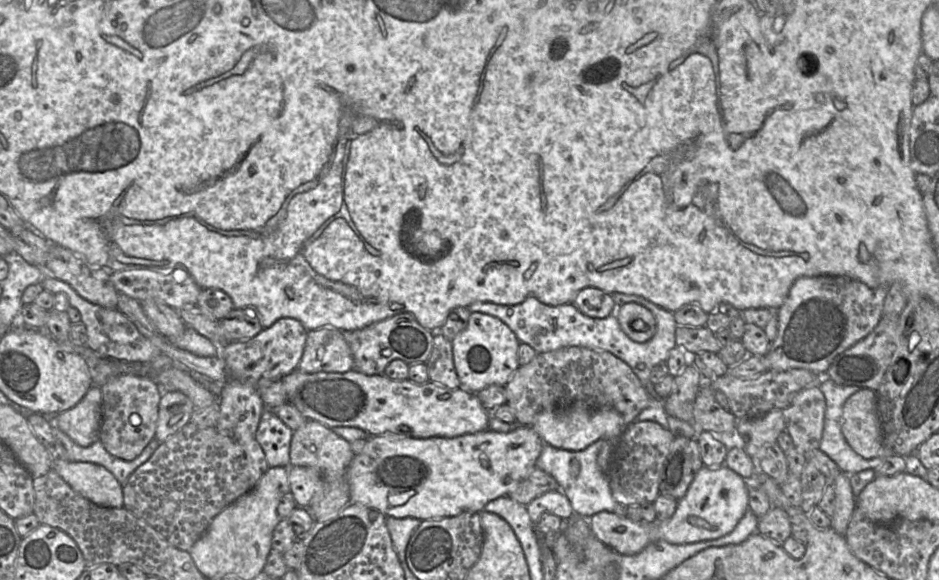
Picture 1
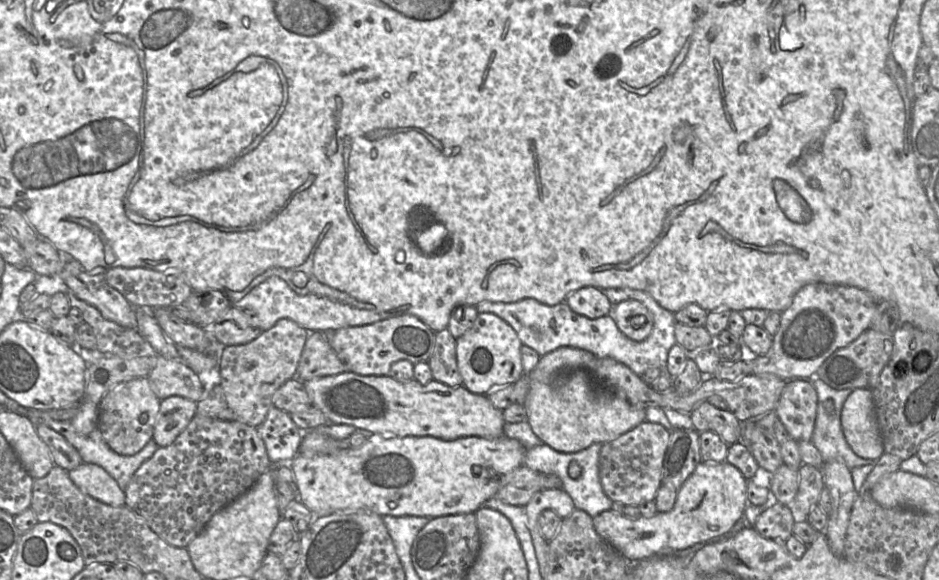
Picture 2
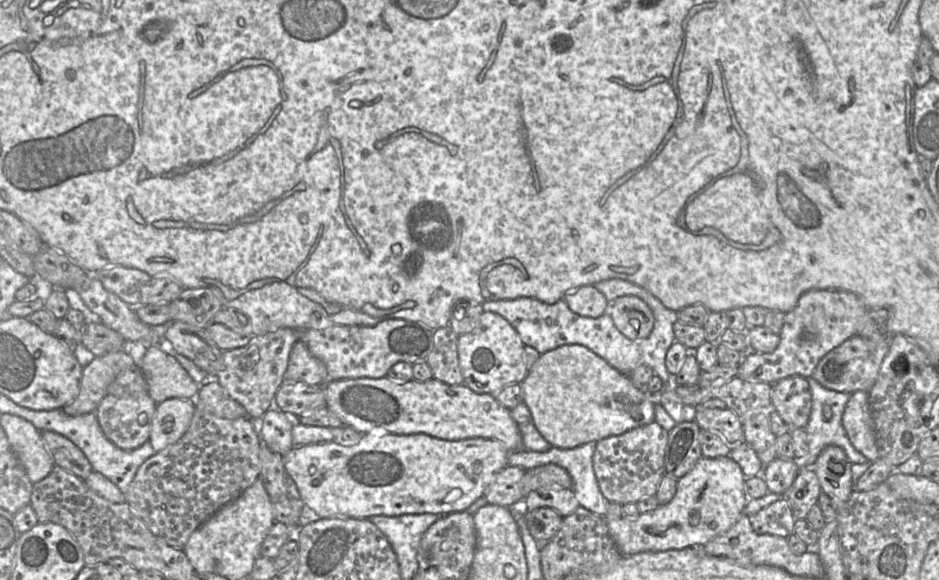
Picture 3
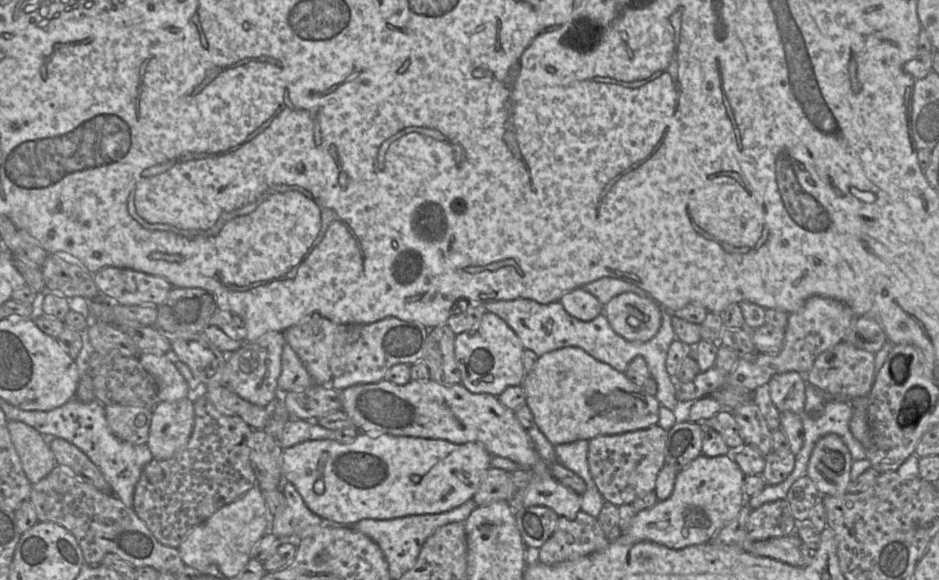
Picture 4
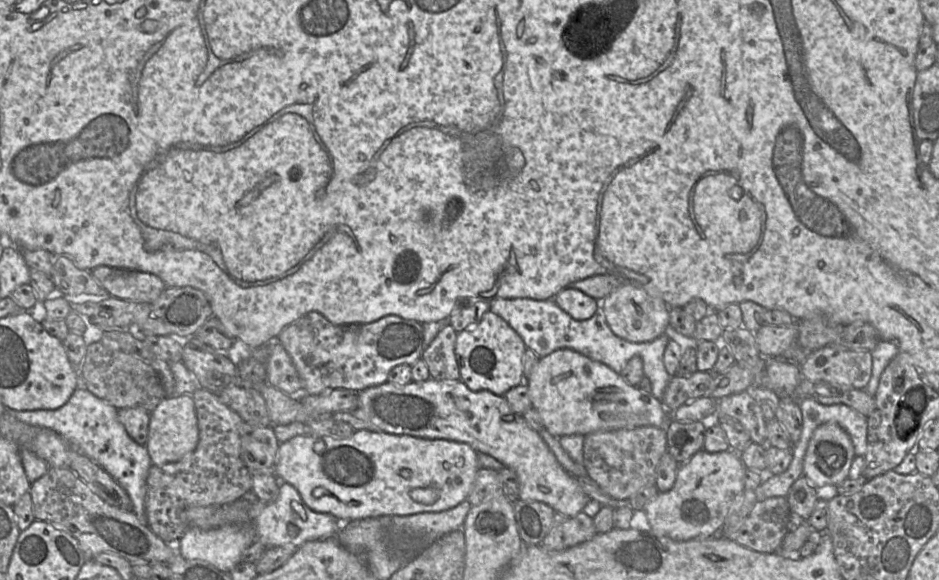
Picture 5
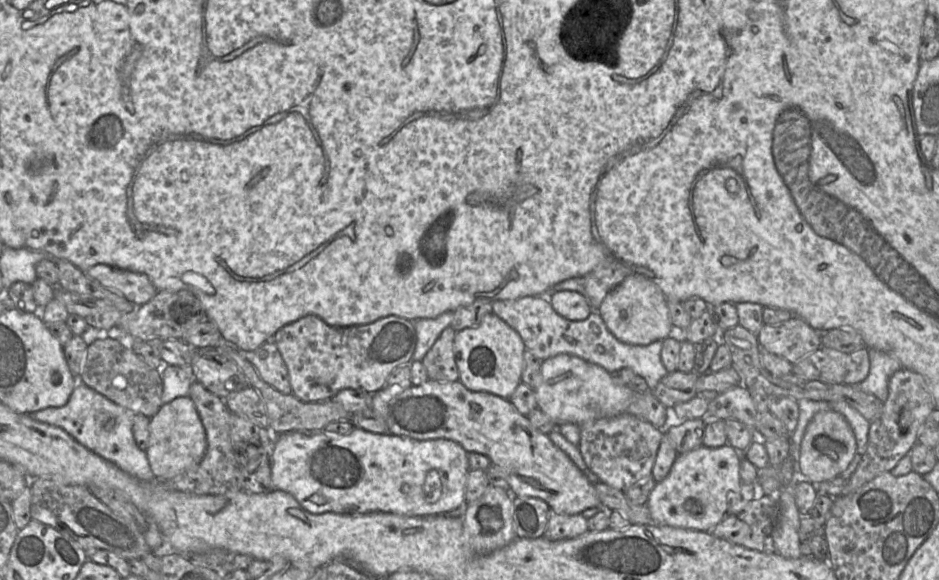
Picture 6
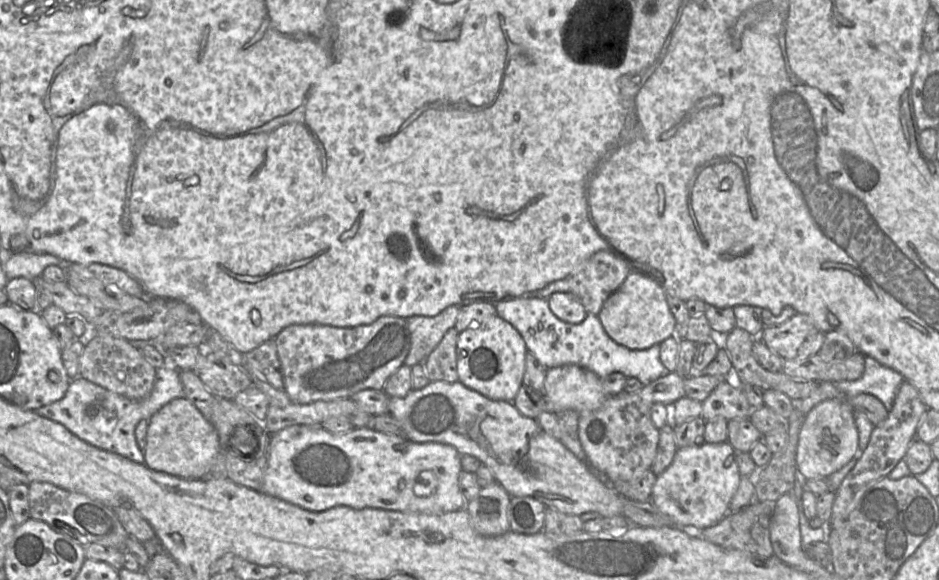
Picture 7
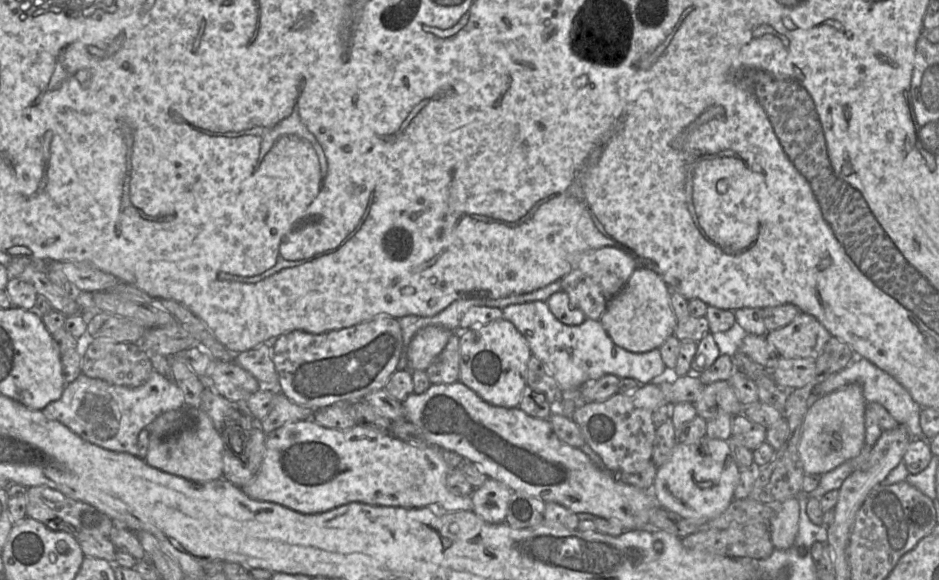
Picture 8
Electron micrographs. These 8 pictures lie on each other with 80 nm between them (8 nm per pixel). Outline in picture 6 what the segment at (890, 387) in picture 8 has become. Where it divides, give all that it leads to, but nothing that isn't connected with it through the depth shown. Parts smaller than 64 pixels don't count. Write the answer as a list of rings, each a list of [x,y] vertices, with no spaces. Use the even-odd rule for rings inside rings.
[[[868,348],[870,369],[867,377],[858,383],[849,384],[862,392],[873,394],[882,402],[888,396],[888,382],[890,377],[900,368],[900,362],[892,355]]]

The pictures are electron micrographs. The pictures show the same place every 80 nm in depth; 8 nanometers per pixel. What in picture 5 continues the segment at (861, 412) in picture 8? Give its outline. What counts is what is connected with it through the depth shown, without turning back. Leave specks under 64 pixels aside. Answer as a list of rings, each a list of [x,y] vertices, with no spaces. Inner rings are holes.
[[[835,422],[818,426],[808,443],[803,461],[803,475],[822,492],[838,494],[836,486],[848,478],[849,469],[855,456],[852,441],[847,432]]]

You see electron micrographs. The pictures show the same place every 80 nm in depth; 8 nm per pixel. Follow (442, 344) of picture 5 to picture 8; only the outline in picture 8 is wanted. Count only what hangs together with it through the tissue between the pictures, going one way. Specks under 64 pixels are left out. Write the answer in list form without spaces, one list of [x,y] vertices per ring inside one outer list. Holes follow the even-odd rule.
[[[453,331],[443,351],[425,370],[431,384],[451,384],[459,381],[460,331]]]

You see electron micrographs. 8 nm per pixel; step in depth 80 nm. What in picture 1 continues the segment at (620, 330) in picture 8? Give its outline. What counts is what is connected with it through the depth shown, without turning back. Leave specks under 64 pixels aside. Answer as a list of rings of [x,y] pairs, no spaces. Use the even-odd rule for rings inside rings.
[[[625,303],[616,307],[616,312],[612,315],[617,317],[623,332],[632,341],[644,343],[656,332],[655,316],[641,304]]]

